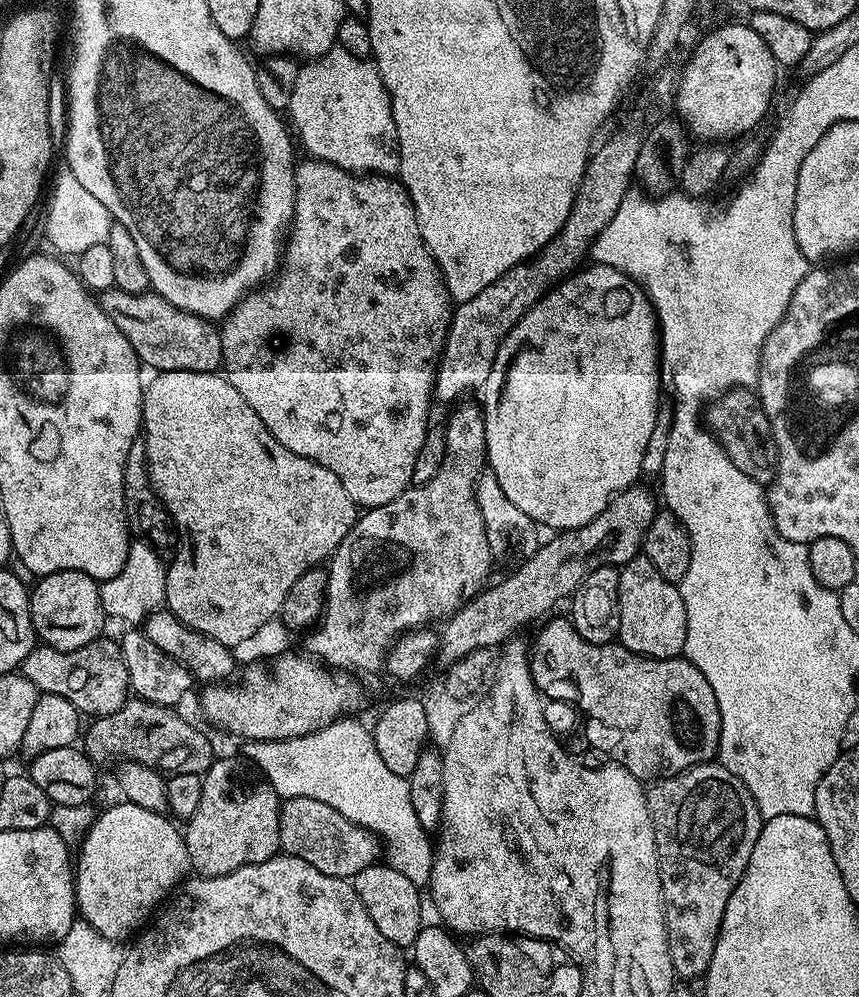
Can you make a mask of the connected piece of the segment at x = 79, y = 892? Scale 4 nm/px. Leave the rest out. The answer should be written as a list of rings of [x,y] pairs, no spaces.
[[[127,802],[119,803],[110,805],[104,813],[101,811],[80,841],[80,853],[74,856],[74,885],[76,906],[83,923],[98,930],[98,934],[106,938],[124,942],[157,911],[156,903],[189,875],[190,865],[183,831],[179,827],[175,828],[165,813],[142,810],[142,806]]]

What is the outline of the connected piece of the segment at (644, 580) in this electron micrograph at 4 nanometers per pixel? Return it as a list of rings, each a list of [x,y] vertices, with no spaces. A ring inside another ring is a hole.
[[[642,554],[623,564],[619,574],[619,643],[639,656],[650,658],[680,656],[686,642],[686,606],[682,602],[679,587],[662,578],[662,574],[654,570],[654,562],[650,562],[650,558]]]

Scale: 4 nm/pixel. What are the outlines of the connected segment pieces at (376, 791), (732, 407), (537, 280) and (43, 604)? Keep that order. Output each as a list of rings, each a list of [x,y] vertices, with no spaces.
[[[352,718],[335,720],[298,738],[245,743],[243,755],[260,769],[260,775],[267,778],[277,796],[318,798],[318,802],[334,806],[342,818],[350,818],[350,822],[370,830],[383,841],[387,863],[394,870],[402,870],[417,886],[427,885],[432,877],[434,840],[414,814],[408,781],[382,762],[371,727],[348,719]]]
[[[729,388],[716,397],[707,409],[706,424],[722,450],[726,450],[730,462],[734,462],[742,474],[762,486],[772,483],[776,477],[776,443],[760,397],[752,388]]]
[[[561,232],[555,236],[549,244],[544,247],[539,254],[523,263],[515,264],[502,278],[498,278],[486,290],[474,294],[474,298],[461,300],[451,309],[448,322],[448,333],[444,339],[444,348],[440,352],[440,358],[436,366],[436,376],[434,379],[434,396],[447,406],[457,403],[467,392],[483,389],[484,383],[490,378],[490,370],[494,366],[496,351],[502,346],[506,334],[531,310],[538,301],[543,298],[545,292],[549,291],[557,282],[565,279],[581,263],[580,258],[586,254],[586,248],[582,245],[572,245],[567,233]]]
[[[55,572],[39,577],[34,587],[28,605],[32,631],[36,633],[41,645],[69,652],[86,646],[103,633],[100,631],[104,628],[106,615],[100,601],[101,585],[97,581],[81,572]]]

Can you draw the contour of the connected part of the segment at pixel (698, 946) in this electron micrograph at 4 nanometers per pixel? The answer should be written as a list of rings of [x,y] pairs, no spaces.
[[[719,762],[696,764],[677,776],[657,779],[651,787],[646,795],[660,867],[660,900],[664,904],[664,929],[668,935],[670,962],[673,973],[689,981],[695,976],[705,975],[710,958],[714,958],[726,902],[730,902],[730,894],[734,894],[734,886],[738,886],[750,862],[750,854],[754,854],[762,817],[750,790],[746,790],[743,782]]]

